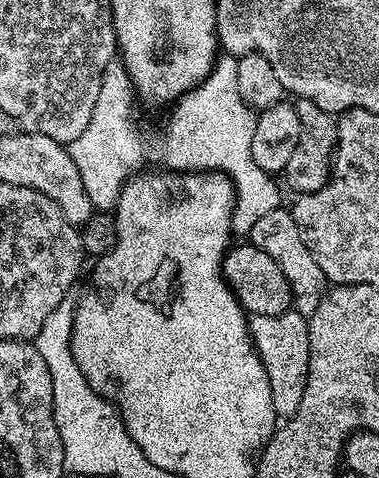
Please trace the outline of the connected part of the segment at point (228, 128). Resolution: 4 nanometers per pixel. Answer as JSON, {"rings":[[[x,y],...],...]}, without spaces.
{"rings":[[[220,56],[209,76],[170,106],[167,126],[159,137],[159,161],[163,164],[160,166],[171,171],[218,171],[227,174],[235,183],[235,211],[231,214],[231,224],[236,234],[247,235],[250,234],[253,223],[257,223],[261,215],[269,215],[269,211],[280,208],[281,201],[279,189],[275,186],[276,178],[257,167],[253,159],[253,131],[257,113],[245,103],[245,99],[241,99],[237,87],[238,66],[239,58]]]}

